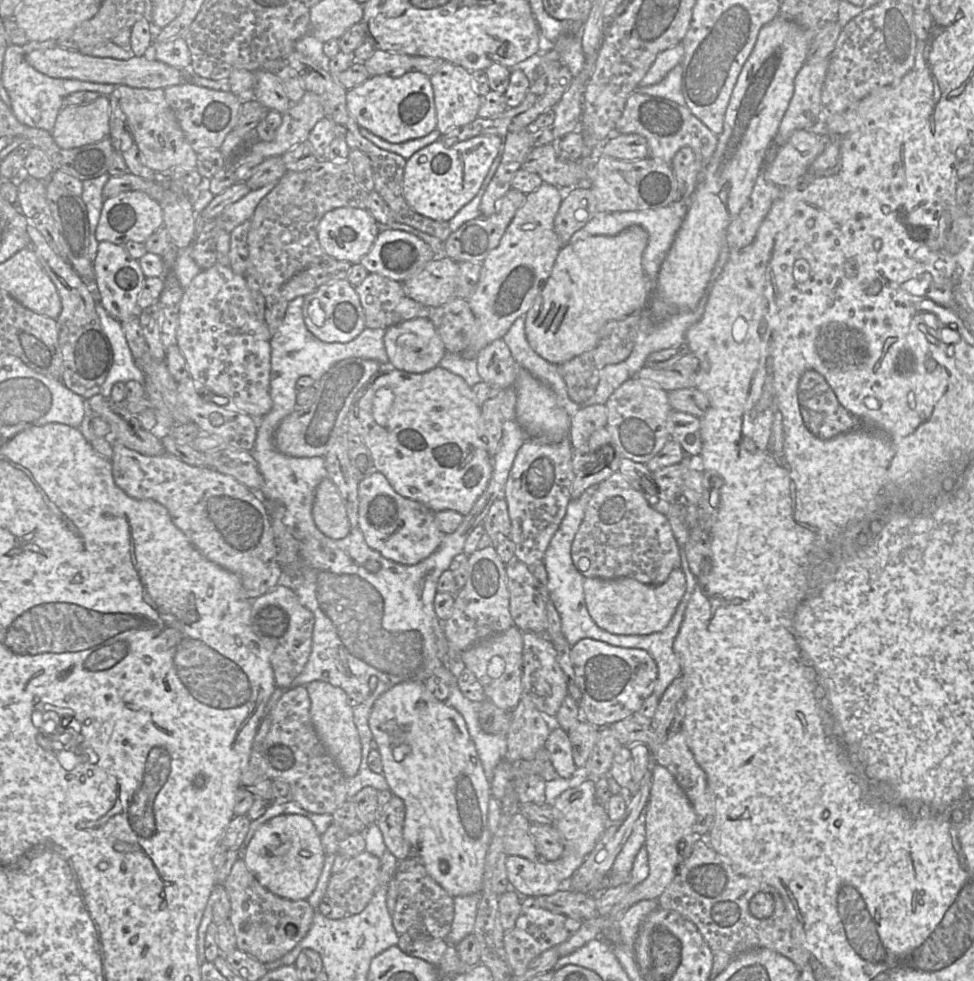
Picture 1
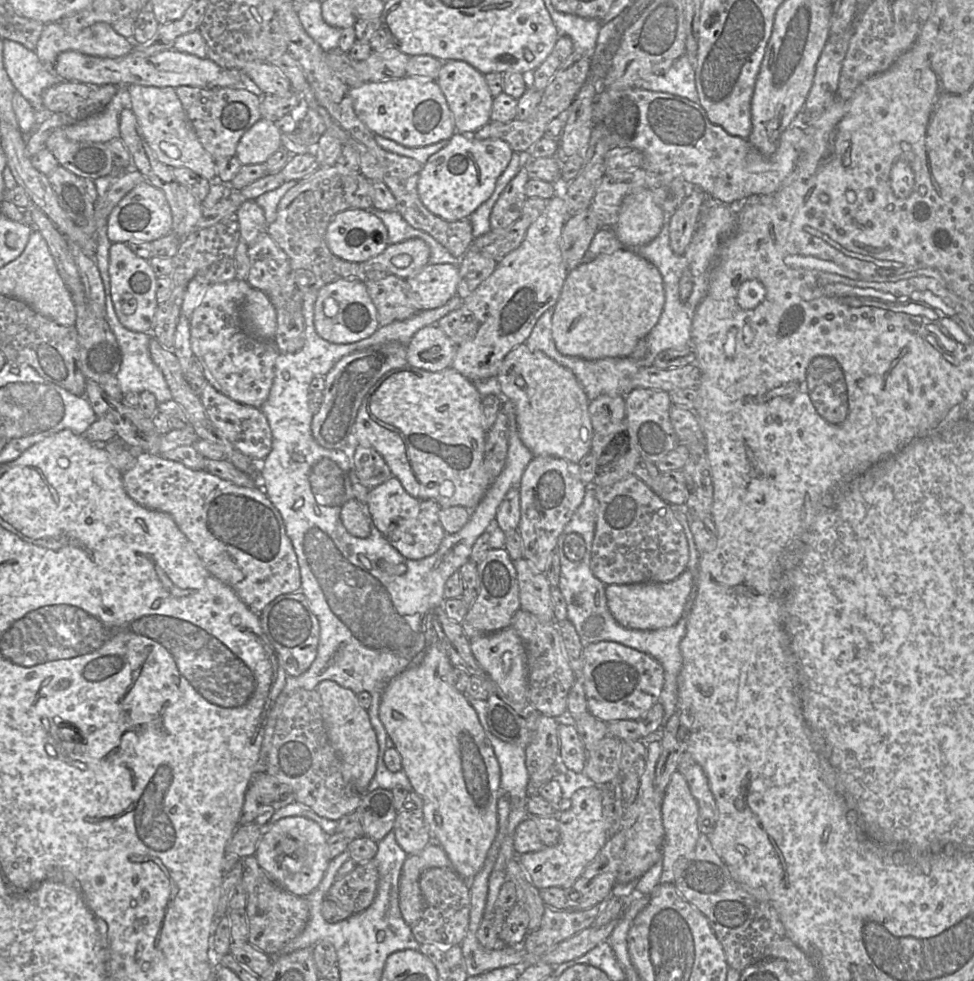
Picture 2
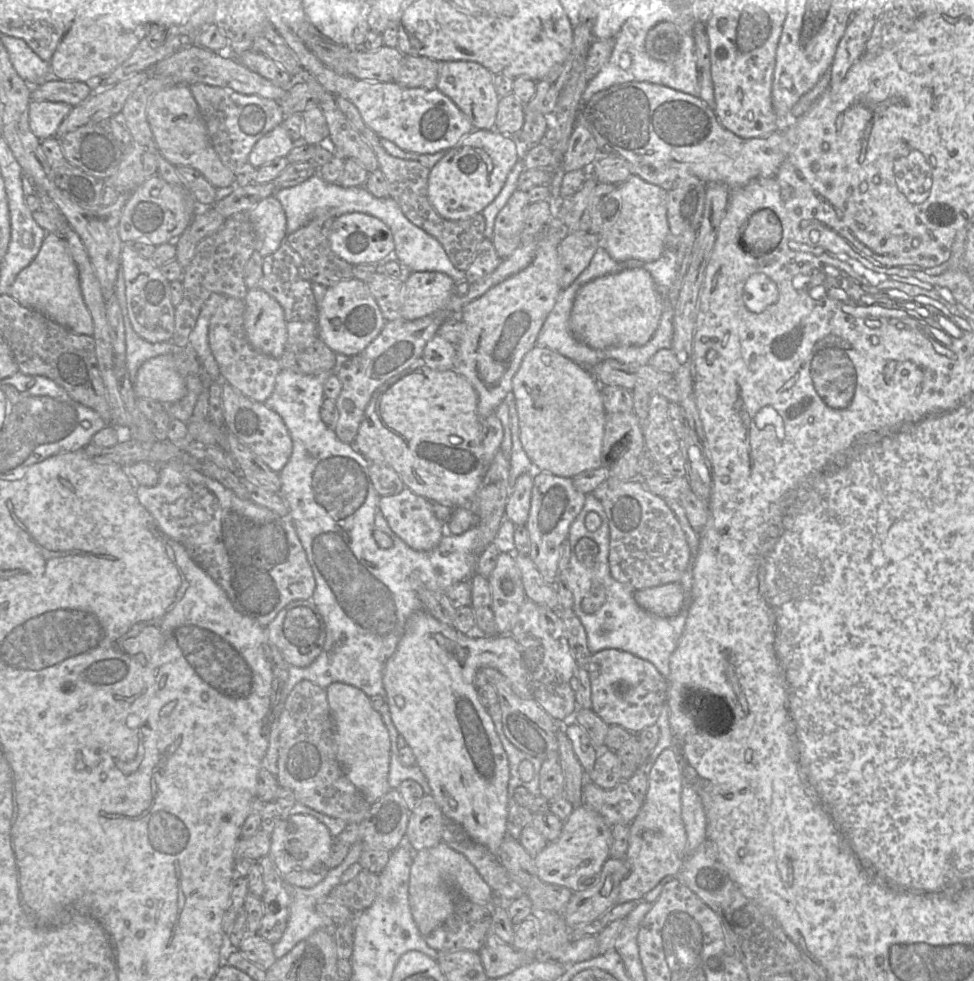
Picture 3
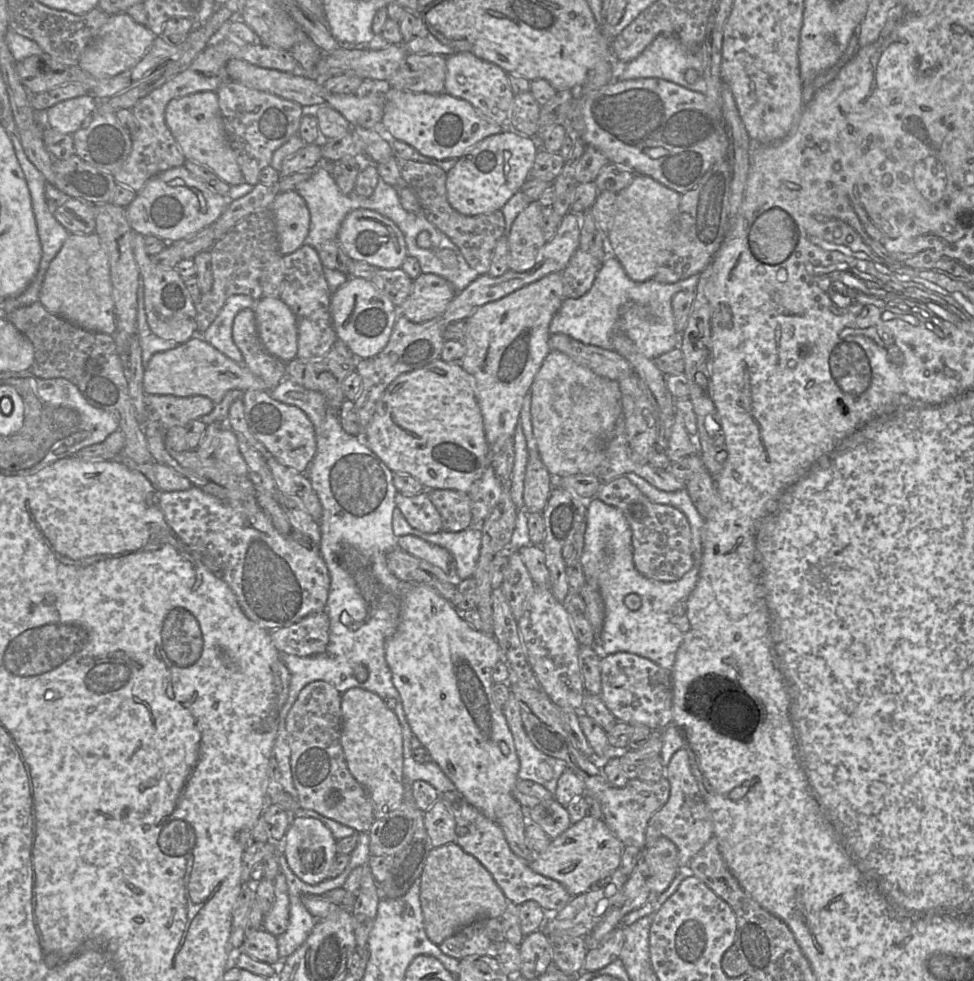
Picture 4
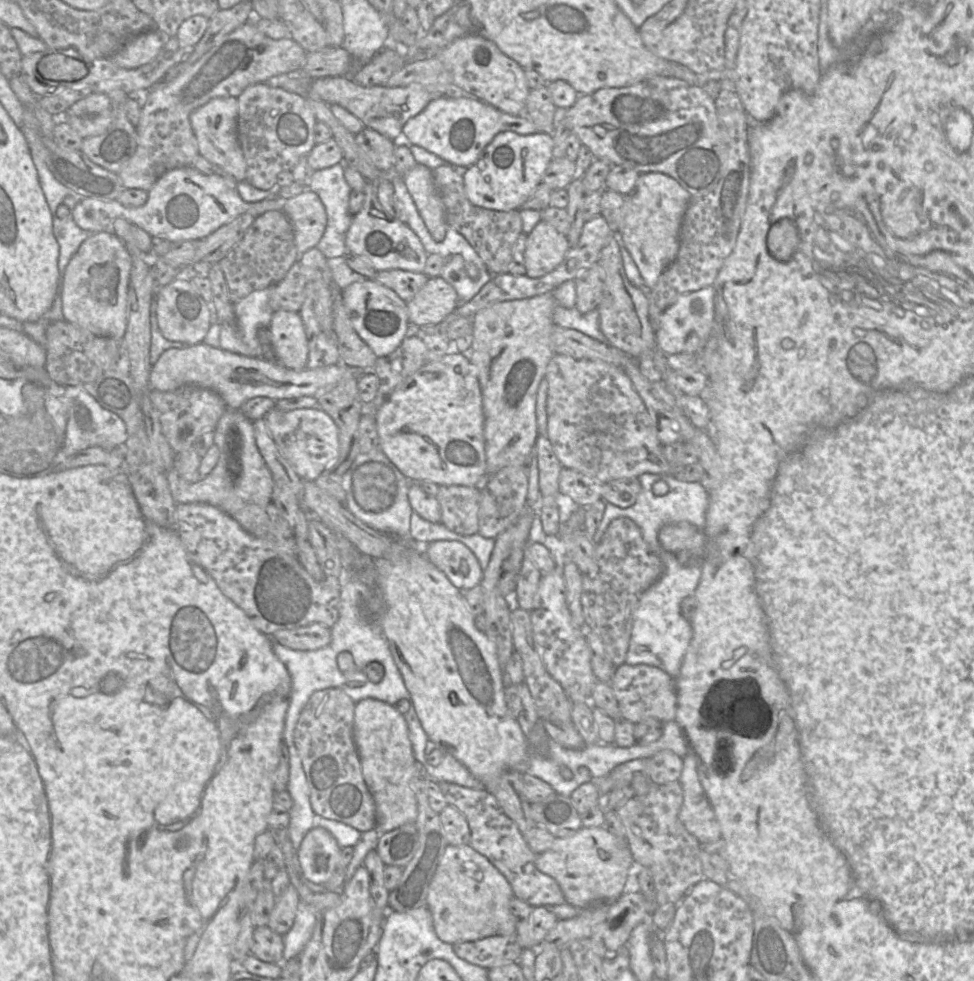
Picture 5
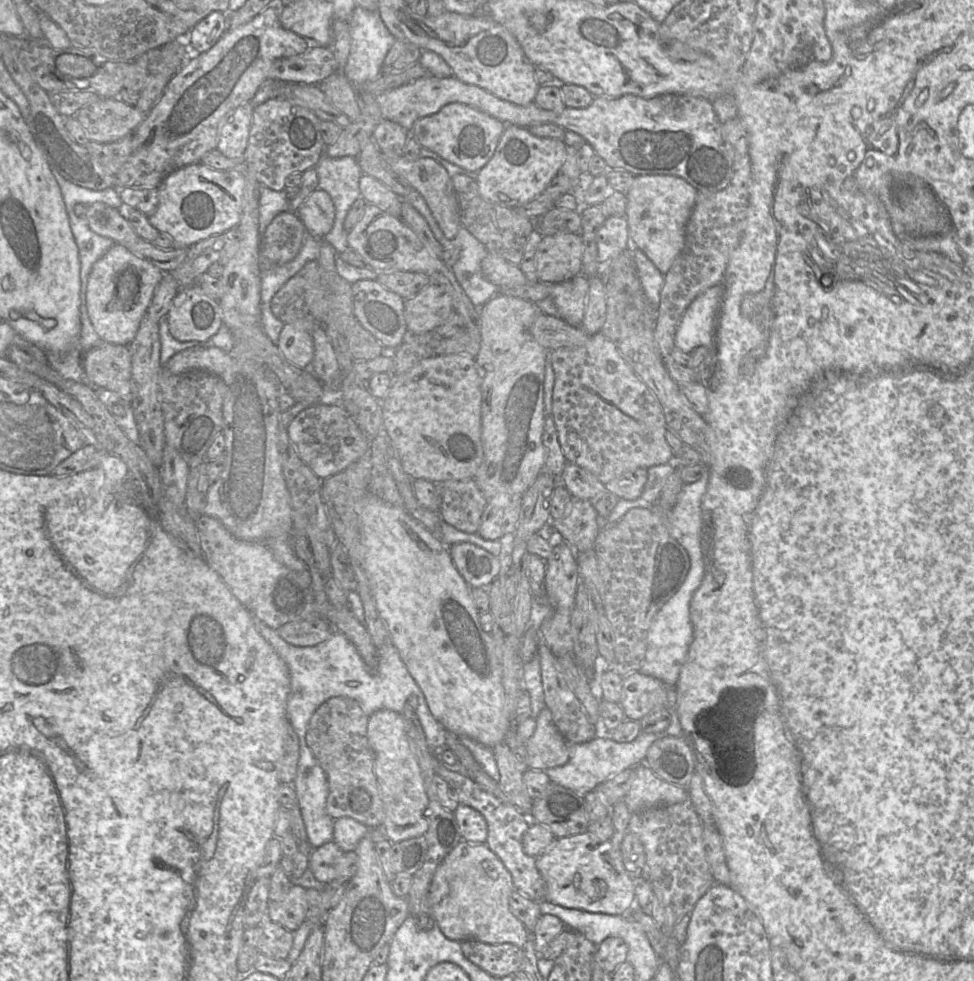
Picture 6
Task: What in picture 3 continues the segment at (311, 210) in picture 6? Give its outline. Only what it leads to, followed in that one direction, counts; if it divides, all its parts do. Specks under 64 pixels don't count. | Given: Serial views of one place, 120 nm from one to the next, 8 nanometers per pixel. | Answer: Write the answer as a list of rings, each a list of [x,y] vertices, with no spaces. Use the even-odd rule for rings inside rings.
[[[272,195],[249,210],[248,215],[256,235],[256,252],[264,257],[274,253],[288,234],[285,211],[279,200]]]

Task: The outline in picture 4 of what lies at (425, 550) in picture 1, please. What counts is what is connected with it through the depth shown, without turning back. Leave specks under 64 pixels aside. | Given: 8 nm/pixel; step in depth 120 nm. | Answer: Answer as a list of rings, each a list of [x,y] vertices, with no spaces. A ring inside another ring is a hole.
[[[428,491],[414,496],[397,492],[395,503],[413,528],[425,533],[436,533],[443,529],[441,516],[431,502]]]

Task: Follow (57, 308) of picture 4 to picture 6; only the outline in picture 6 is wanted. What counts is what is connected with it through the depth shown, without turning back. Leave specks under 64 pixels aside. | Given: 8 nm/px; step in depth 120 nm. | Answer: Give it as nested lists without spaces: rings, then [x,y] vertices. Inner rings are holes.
[[[117,243],[94,263],[87,281],[85,308],[95,332],[102,341],[130,344],[164,274],[159,268]]]

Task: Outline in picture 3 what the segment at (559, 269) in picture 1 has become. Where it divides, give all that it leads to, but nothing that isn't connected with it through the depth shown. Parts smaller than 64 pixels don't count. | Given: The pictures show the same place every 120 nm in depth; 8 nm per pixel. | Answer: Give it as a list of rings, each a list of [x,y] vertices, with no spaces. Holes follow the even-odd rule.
[[[644,268],[625,269],[584,284],[574,298],[569,319],[573,336],[593,349],[646,344],[656,332],[664,295]]]

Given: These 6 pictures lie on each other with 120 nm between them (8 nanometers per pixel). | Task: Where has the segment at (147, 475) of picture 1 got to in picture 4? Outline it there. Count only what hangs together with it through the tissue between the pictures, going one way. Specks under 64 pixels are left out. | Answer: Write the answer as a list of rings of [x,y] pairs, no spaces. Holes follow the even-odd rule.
[[[193,486],[183,491],[158,492],[157,505],[182,545],[230,587],[246,617],[262,629],[272,632],[325,610],[331,579],[318,548],[304,542],[301,534],[294,530],[287,535],[280,533],[259,507],[256,498],[226,502]]]

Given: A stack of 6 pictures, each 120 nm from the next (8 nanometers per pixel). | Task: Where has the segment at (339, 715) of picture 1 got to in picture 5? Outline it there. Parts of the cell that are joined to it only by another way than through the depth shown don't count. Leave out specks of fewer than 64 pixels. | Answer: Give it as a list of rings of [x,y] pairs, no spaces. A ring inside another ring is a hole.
[[[371,698],[360,700],[354,709],[353,740],[361,761],[363,778],[375,802],[375,828],[379,833],[386,833],[404,824],[415,823],[415,758],[404,715],[386,702]]]

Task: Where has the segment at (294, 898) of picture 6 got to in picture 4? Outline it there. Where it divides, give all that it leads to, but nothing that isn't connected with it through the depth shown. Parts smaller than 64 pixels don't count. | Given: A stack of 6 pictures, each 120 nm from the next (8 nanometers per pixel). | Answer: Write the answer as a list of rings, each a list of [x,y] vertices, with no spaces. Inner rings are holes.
[[[280,871],[273,880],[275,900],[271,910],[264,914],[262,929],[274,936],[285,932],[289,923],[290,899],[284,874]]]

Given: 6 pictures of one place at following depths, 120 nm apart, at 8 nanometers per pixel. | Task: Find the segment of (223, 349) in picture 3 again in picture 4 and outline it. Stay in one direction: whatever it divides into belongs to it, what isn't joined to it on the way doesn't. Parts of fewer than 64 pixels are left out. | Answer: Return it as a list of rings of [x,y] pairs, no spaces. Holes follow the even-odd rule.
[[[251,309],[240,311],[233,322],[233,341],[243,356],[244,364],[254,375],[263,380],[270,392],[286,377],[286,363],[272,356],[263,346]]]

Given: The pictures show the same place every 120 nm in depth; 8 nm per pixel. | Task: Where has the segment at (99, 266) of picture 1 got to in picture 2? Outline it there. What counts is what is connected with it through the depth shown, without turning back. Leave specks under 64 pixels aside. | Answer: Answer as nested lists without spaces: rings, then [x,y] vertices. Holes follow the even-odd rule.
[[[113,243],[109,249],[110,295],[120,323],[134,332],[148,333],[159,305],[157,277],[144,259],[135,255],[126,243]]]

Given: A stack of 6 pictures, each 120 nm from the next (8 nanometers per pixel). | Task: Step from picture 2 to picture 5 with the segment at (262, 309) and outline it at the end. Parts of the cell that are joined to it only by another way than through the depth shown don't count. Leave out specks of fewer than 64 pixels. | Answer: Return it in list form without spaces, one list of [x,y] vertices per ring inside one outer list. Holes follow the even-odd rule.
[[[283,310],[273,312],[269,335],[276,361],[291,369],[306,367],[309,348],[304,325],[298,313]]]

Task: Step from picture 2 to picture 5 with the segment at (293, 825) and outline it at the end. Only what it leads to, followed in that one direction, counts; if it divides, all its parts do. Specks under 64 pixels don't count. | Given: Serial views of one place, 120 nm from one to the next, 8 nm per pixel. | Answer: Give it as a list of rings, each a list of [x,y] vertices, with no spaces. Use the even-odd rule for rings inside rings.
[[[323,827],[309,830],[297,849],[303,875],[315,884],[326,883],[337,868],[340,849],[335,838]]]

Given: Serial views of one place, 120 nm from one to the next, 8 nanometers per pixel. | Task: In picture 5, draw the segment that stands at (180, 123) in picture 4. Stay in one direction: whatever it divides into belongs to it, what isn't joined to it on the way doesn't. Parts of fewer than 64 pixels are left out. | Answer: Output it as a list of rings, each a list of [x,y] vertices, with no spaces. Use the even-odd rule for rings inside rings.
[[[237,97],[214,98],[190,115],[190,123],[198,142],[199,155],[219,166],[236,182],[242,182],[246,176],[246,162],[238,139],[237,119]]]

